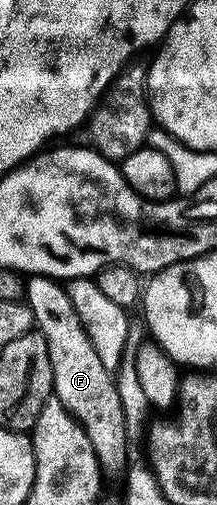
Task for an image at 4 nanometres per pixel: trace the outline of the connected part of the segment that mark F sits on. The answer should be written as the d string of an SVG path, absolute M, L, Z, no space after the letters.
M31 275L27 279L25 302L35 318L34 326L49 345L49 361L53 365L55 382L54 398L83 428L100 468L111 475L119 470L122 472L128 466L127 419L123 416L123 399L107 372L110 371L108 364L101 361L97 349L89 341L73 309L73 301L69 301L66 286L45 275Z

